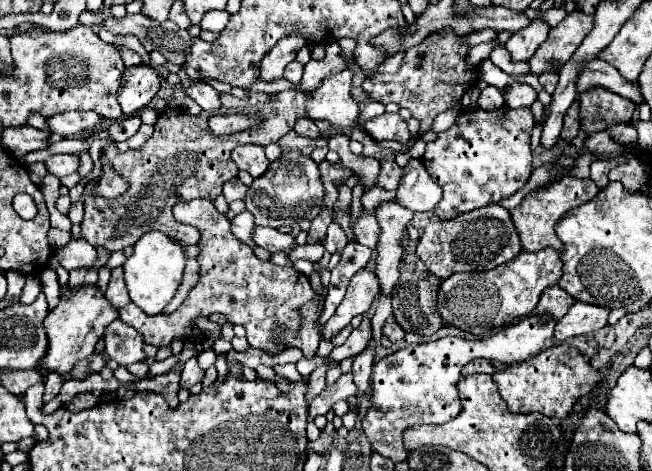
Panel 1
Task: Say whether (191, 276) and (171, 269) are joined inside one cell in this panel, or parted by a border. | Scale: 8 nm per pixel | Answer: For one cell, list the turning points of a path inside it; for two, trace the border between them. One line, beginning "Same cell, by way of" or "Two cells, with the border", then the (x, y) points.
Two cells, with the border (162, 314), (164, 308), (171, 302), (171, 300), (173, 300), (183, 280), (184, 270), (188, 259)

